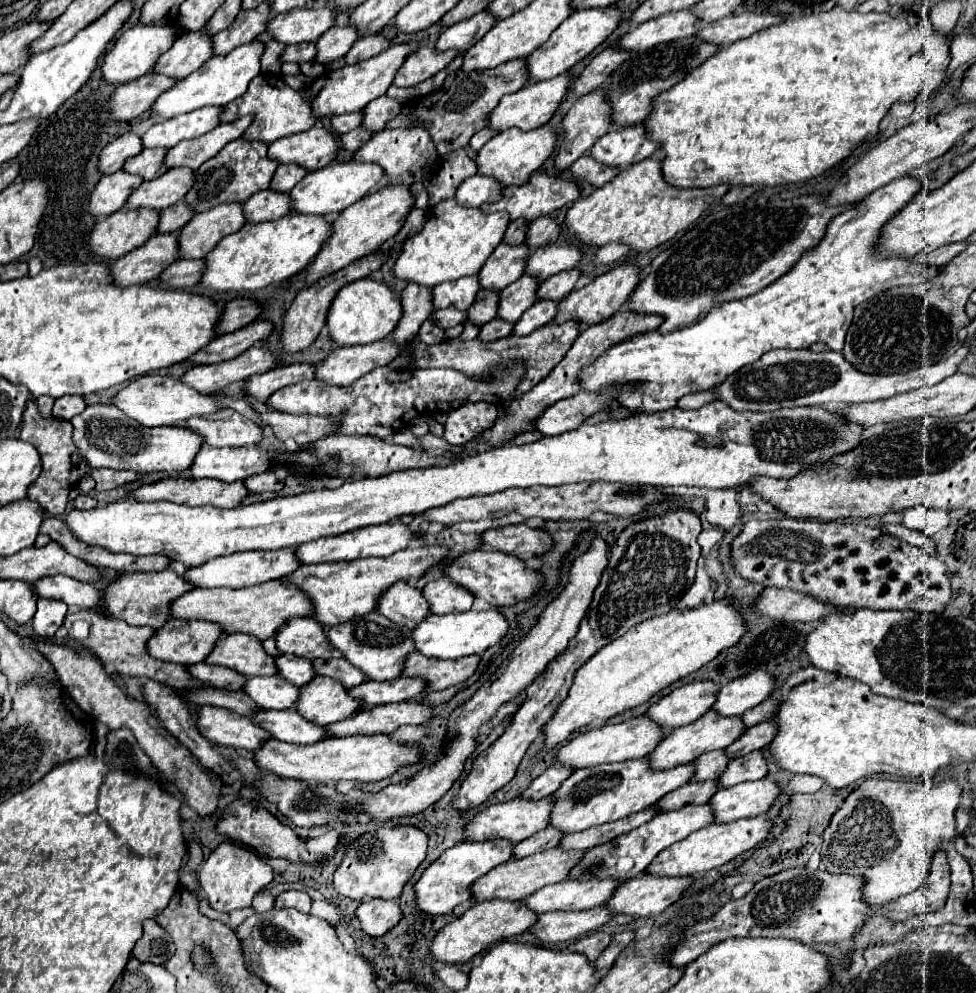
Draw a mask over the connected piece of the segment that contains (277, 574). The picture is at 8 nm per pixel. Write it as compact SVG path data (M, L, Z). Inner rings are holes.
M279 549L279 551L245 551L239 555L227 555L223 559L211 559L203 563L203 567L193 567L183 573L185 579L189 579L195 587L249 587L249 585L261 585L267 581L281 579L289 573L293 573L301 565L299 557L295 555L295 549ZM207 581L239 581L235 583L207 583Z

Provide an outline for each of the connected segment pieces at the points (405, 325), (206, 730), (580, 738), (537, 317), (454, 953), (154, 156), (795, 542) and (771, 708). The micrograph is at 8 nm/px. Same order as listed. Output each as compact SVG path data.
M407 283L407 287L401 291L401 297L403 297L403 317L397 329L391 333L391 337L395 343L405 345L413 341L421 323L435 309L431 307L431 289L419 287L417 283Z
M205 705L199 709L197 723L201 735L207 735L209 741L235 749L257 751L267 739L271 739L263 727L229 709Z
M645 715L627 719L623 723L615 723L615 725L603 725L599 729L591 729L577 735L571 743L561 747L557 753L557 763L569 765L569 767L593 767L601 763L639 759L639 757L649 755L653 747L657 747L665 735L667 733L663 731L663 727L655 727L655 723L651 723L651 719L647 719Z
M537 301L531 309L523 313L523 317L515 323L515 335L527 335L537 327L551 323L557 315L557 301Z
M489 899L489 901L477 901L471 909L467 909L459 919L445 925L437 937L431 943L431 953L437 961L445 963L467 963L473 955L481 953L489 945L525 933L531 923L535 923L537 915L531 915L525 907L519 907L517 901L503 901L503 899Z
M161 147L161 149L145 149L141 155L129 159L125 163L125 171L133 173L133 175L139 175L143 179L155 179L159 177L161 173L165 173L165 167L163 167L163 159L167 155L169 149Z
M753 519L745 523L741 535L733 541L733 565L745 579L767 587L793 589L815 595L837 607L849 609L913 609L917 599L927 603L927 611L943 611L951 601L951 583L947 567L921 547L909 545L878 528L863 524L819 523L795 519Z
M769 697L767 701L759 703L757 707L745 711L745 713L741 715L741 719L743 719L745 727L753 727L753 725L757 725L757 723L761 723L761 721L771 721L771 719L775 719L777 707L779 707L779 699L777 699L777 697Z

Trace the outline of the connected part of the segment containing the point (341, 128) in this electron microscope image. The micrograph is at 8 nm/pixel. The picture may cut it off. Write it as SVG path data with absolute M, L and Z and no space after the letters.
M355 111L355 115L335 115L331 119L331 125L337 135L343 135L343 133L359 127L361 121L363 121L363 111Z

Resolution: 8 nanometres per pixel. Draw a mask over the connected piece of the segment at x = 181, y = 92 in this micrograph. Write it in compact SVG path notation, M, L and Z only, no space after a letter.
M251 41L247 45L237 47L235 51L229 51L227 55L213 55L207 63L203 63L195 73L181 79L173 89L165 91L153 105L153 113L159 117L175 117L181 113L189 113L195 109L201 109L205 105L227 105L233 99L241 97L247 91L247 85L253 77L261 71L261 55L265 51L263 41Z

